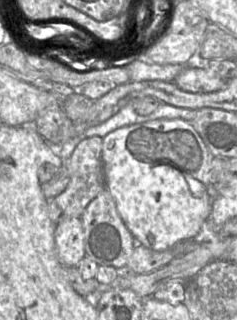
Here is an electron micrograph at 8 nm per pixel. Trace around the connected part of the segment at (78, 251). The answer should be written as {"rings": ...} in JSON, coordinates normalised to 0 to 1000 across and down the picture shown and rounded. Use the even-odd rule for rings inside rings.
{"rings":[[[338,678],[274,681],[236,697],[228,756],[249,816],[274,834],[329,831],[363,800]]]}

